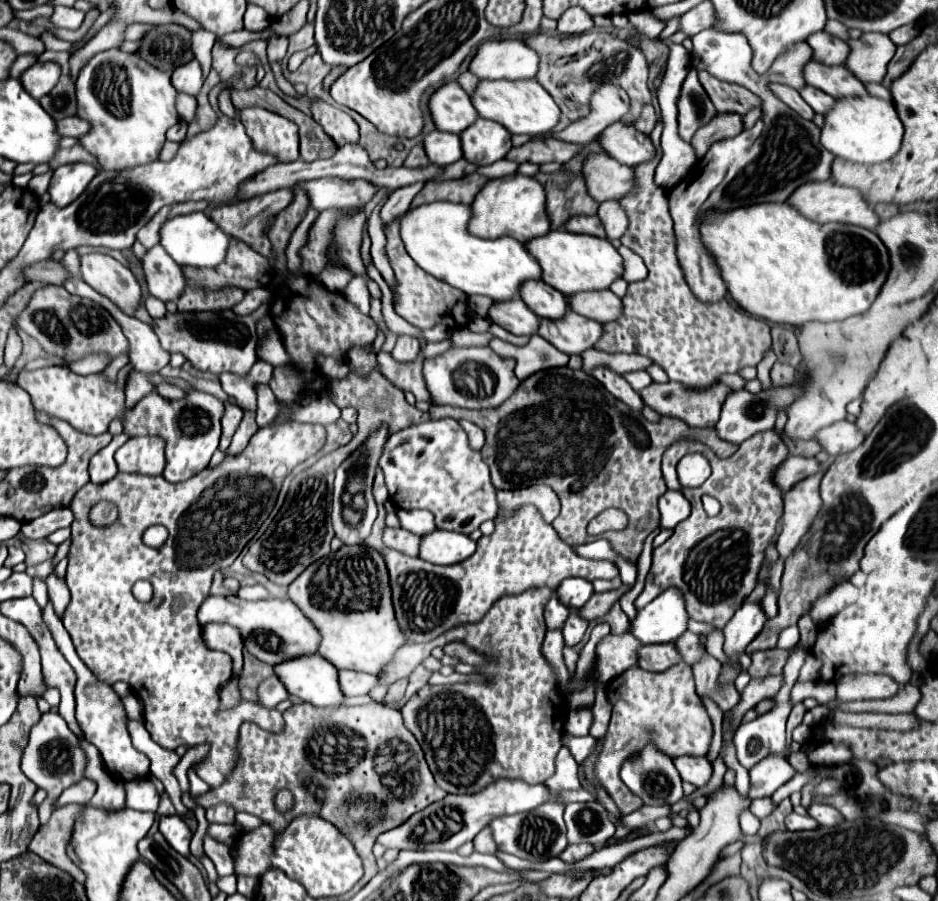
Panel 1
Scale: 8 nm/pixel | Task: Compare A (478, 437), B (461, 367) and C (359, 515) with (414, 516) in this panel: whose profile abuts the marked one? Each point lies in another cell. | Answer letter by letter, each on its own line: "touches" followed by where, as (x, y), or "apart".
A: apart
B: apart
C: apart

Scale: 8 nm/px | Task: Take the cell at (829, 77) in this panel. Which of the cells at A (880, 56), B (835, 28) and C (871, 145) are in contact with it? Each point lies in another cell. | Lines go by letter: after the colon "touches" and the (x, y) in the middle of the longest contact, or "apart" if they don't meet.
A: touches (854, 75)
B: apart
C: touches (852, 98)

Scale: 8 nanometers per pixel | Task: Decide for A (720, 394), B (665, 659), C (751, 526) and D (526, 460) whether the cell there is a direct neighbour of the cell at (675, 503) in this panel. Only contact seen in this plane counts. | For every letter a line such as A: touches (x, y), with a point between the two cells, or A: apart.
A: apart
B: apart
C: touches (687, 500)
D: touches (658, 506)

